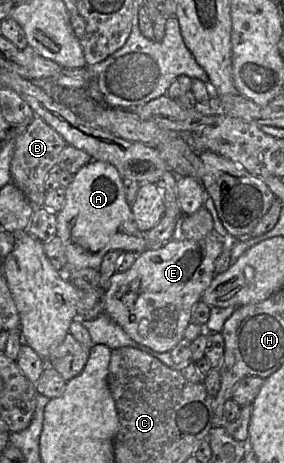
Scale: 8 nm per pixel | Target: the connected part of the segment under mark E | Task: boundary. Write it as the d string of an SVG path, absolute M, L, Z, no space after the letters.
M214 231L199 241L190 240L174 240L157 249L147 249L137 256L134 264L125 272L115 273L111 279L109 288L104 293L104 312L109 315L117 324L119 324L126 334L135 342L147 346L156 352L170 352L183 338L187 326L191 322L191 314L194 306L201 301L201 295L210 285L214 277L215 261L219 257L223 249L223 237L215 234Z

